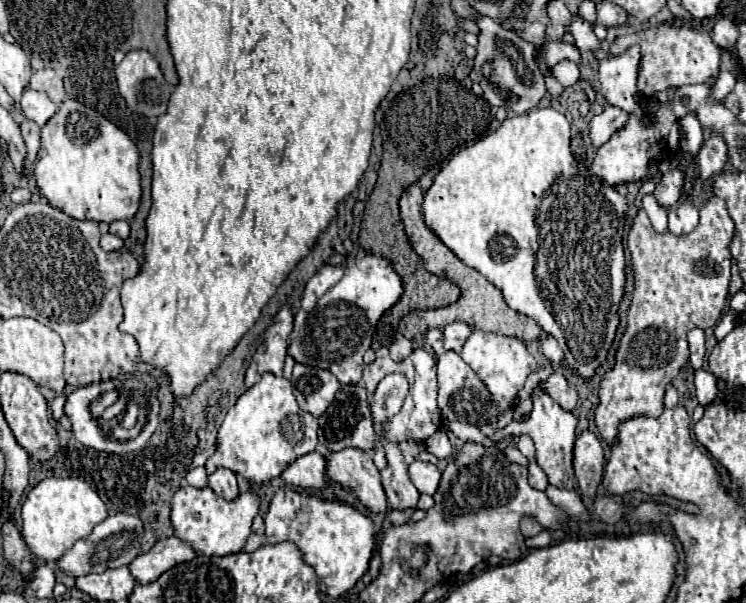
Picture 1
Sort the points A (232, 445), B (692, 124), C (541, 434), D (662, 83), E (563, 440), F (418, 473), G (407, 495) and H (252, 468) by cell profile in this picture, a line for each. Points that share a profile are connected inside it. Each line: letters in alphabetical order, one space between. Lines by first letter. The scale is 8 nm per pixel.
A H
B
C E
D
F
G

